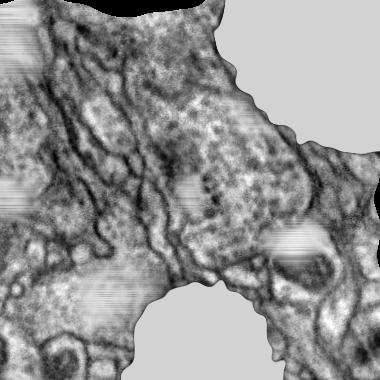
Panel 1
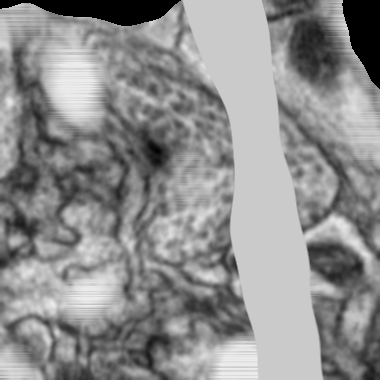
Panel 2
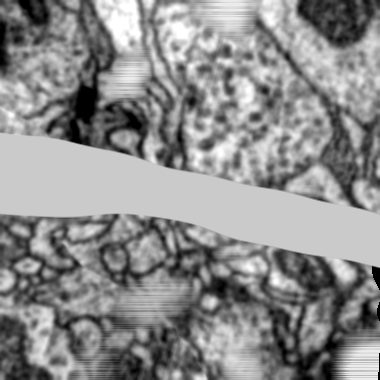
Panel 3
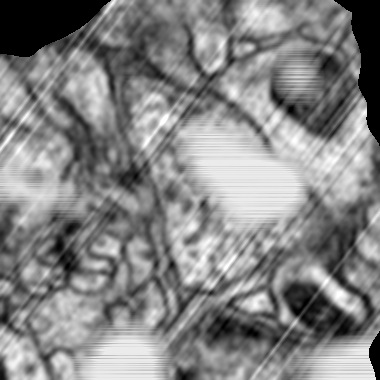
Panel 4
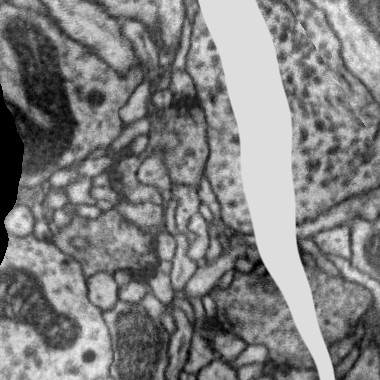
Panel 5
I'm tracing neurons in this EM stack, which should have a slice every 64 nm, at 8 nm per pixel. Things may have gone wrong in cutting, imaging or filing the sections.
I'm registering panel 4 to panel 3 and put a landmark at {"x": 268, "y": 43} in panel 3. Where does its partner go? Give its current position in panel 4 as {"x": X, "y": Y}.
{"x": 245, "y": 128}

